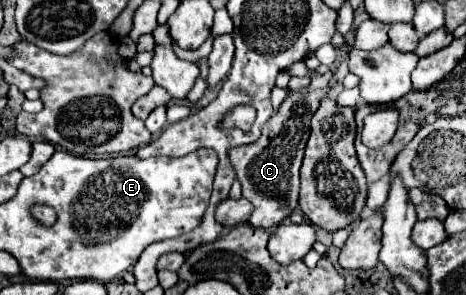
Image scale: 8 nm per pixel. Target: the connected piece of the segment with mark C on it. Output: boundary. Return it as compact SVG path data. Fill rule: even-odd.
M329 87L309 93L291 93L269 123L265 123L259 141L227 151L237 173L237 181L241 183L243 197L255 207L249 217L253 227L275 229L283 219L299 209L299 167L305 143L309 139L309 123L319 107L319 101L327 97L327 91Z

